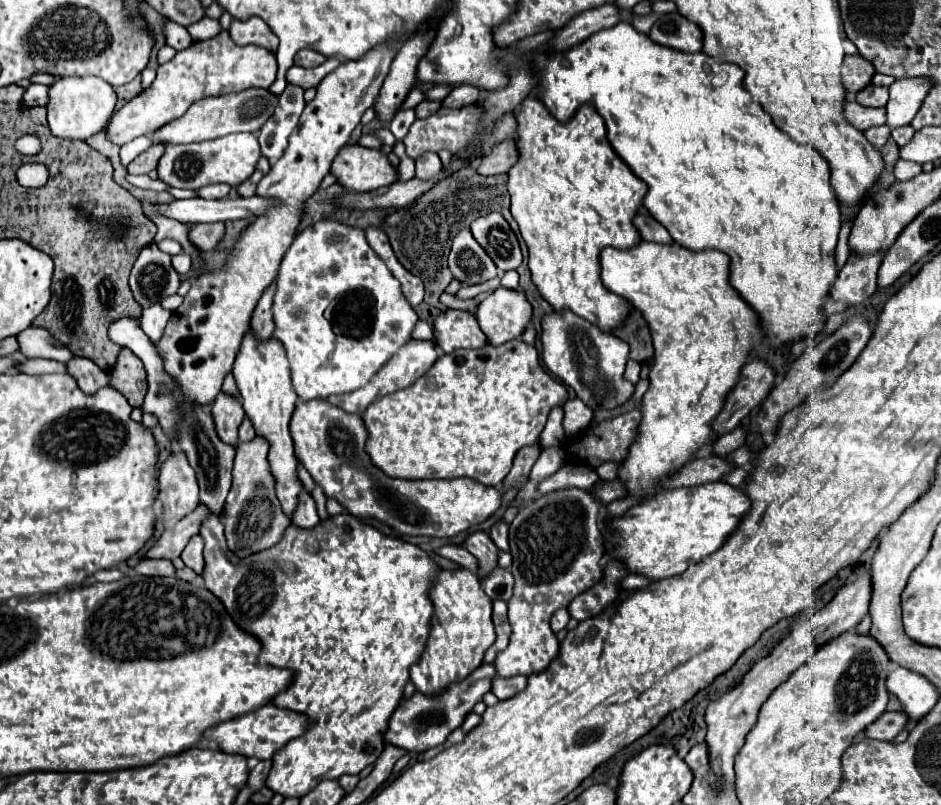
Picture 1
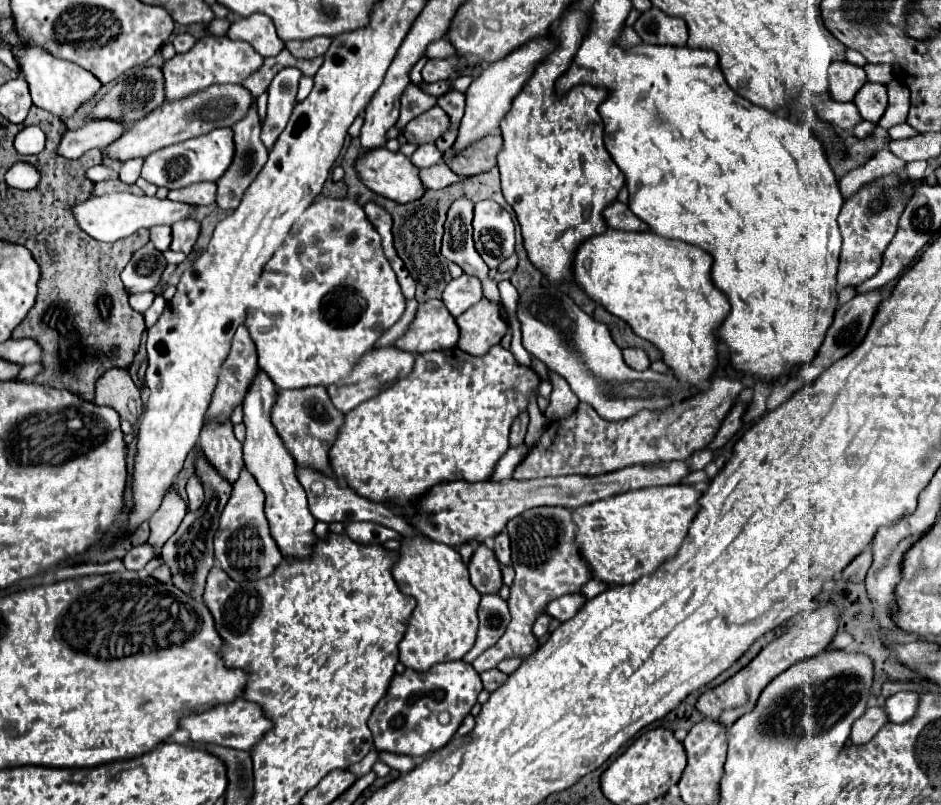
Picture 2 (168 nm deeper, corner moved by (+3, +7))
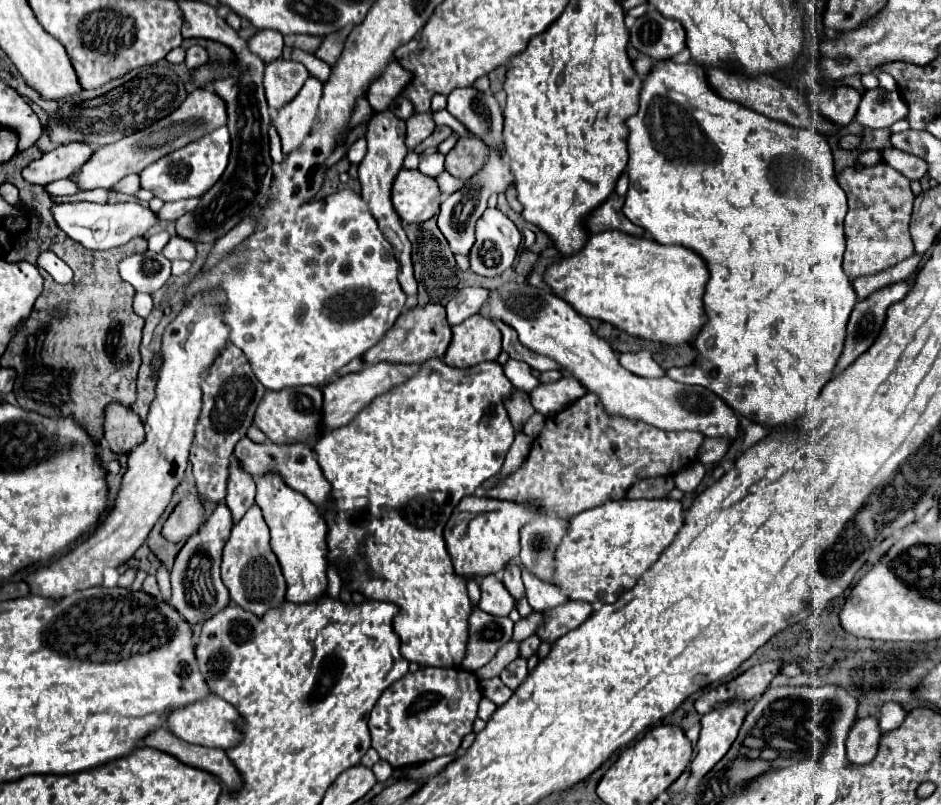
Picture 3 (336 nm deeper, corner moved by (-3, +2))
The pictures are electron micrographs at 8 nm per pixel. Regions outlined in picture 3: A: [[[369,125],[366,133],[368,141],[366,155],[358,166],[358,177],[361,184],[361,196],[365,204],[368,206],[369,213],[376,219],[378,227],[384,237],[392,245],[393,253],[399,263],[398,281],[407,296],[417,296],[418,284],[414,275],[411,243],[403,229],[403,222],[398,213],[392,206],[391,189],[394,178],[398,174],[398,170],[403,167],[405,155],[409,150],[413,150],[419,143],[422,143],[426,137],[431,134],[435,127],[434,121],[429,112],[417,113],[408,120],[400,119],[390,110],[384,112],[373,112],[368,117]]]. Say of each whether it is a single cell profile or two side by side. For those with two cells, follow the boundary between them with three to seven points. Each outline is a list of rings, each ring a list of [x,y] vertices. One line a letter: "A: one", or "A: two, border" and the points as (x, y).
A: two, border (406, 120), (404, 144), (408, 150)

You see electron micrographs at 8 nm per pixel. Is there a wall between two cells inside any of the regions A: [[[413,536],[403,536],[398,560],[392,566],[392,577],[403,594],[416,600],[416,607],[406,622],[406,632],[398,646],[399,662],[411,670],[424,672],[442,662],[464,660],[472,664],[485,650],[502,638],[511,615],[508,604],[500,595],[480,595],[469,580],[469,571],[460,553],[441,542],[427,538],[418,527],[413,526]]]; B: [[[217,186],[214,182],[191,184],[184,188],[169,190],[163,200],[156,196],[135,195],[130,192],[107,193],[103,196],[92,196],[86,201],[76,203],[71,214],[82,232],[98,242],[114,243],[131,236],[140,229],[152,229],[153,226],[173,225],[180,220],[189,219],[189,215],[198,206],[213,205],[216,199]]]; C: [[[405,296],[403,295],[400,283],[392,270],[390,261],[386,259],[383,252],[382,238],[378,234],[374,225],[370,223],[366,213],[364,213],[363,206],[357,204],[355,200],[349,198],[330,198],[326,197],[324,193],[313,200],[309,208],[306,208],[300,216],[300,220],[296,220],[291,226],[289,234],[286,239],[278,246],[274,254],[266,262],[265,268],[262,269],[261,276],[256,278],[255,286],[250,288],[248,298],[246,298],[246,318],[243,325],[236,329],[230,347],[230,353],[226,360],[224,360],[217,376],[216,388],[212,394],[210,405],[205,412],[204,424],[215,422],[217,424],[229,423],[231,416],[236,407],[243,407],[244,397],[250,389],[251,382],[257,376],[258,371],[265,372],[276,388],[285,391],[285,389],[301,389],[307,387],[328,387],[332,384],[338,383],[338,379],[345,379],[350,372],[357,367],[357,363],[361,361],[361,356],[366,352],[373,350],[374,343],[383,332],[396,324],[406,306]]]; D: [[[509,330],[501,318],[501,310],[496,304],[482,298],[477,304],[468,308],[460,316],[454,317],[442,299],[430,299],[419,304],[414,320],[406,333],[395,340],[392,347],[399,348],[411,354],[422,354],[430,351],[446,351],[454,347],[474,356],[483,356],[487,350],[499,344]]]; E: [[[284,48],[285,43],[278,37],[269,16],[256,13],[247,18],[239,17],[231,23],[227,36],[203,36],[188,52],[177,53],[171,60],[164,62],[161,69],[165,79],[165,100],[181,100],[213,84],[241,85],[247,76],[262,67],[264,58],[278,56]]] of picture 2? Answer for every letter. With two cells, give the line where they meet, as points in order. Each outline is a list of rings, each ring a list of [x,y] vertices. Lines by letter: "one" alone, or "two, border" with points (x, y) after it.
A: two, border (481, 595), (476, 611), (478, 623), (475, 639), (462, 659)
B: two, border (167, 199), (193, 204), (196, 207)
C: two, border (242, 325), (247, 329), (255, 347), (259, 370)
D: two, border (455, 317), (458, 329), (456, 346)
E: two, border (226, 36), (231, 39), (247, 42), (263, 58)

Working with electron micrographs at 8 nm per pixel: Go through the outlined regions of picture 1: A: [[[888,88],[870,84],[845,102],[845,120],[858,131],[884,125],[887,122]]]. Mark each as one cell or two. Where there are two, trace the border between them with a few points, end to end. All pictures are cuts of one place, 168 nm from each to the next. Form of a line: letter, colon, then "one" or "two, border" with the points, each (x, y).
A: two, border (852, 98), (865, 106), (885, 108)

